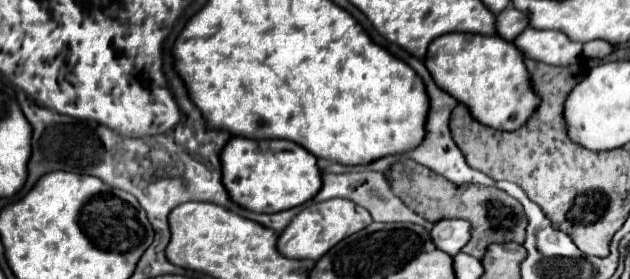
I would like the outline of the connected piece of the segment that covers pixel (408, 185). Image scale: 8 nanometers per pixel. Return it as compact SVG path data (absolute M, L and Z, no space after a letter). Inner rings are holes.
M404 159L392 167L390 183L394 193L420 217L434 221L434 219L466 219L472 223L472 239L462 249L468 255L474 255L476 259L484 257L484 251L492 243L524 243L526 235L526 215L520 203L512 197L508 197L504 191L496 187L458 187L444 179L442 175L436 175L434 171L428 171L428 167Z

